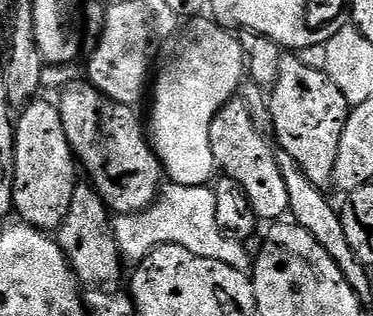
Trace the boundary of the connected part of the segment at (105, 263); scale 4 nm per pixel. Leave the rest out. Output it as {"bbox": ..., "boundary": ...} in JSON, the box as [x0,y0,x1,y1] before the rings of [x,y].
{"bbox":[58,184,122,287],"boundary":[[[77,184],[74,199],[70,199],[70,211],[66,211],[58,230],[58,244],[81,286],[108,287],[111,281],[119,279],[122,258],[112,230],[110,210],[91,184]]]}

